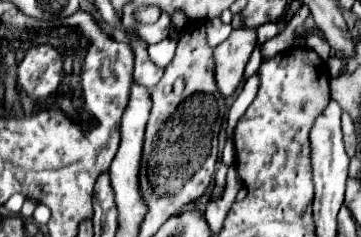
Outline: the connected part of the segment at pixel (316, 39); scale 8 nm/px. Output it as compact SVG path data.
M310 34L307 36L306 47L314 50L324 61L330 57L330 45L326 39L317 34Z

